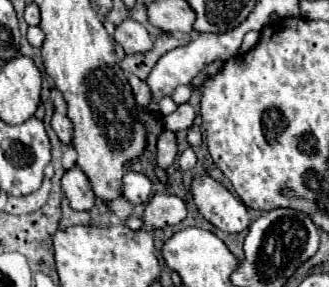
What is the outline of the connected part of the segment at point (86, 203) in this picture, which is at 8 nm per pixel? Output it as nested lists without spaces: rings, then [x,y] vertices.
[[[77,165],[63,175],[61,187],[63,187],[63,193],[65,193],[71,209],[89,211],[93,207],[95,193],[91,189],[91,183],[87,181],[87,175]]]

